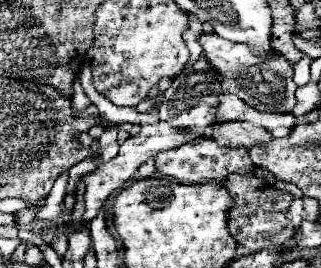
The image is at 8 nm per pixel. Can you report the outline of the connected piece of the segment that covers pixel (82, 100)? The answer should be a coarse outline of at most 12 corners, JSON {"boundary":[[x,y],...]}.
{"boundary":[[79,80],[73,82],[73,114],[91,104],[83,92]]}

